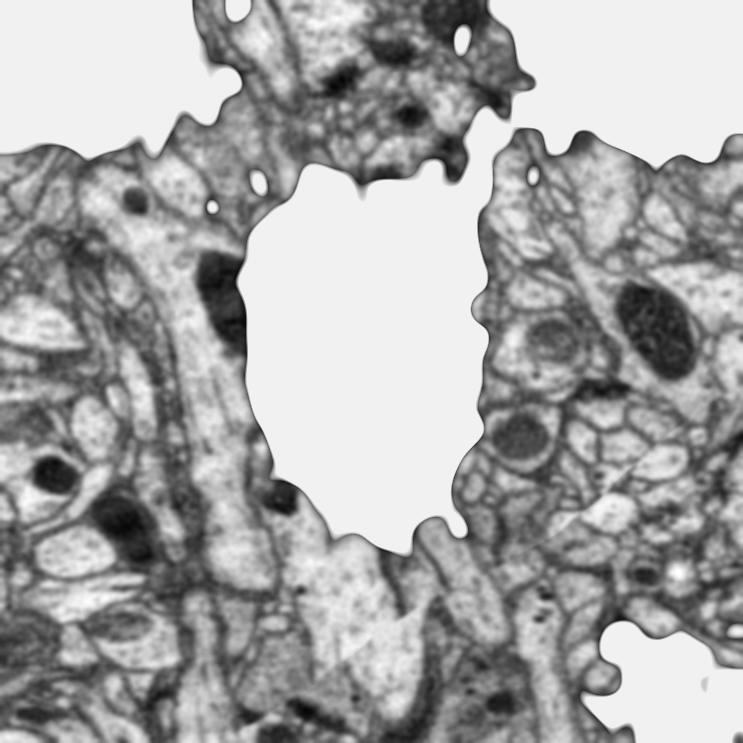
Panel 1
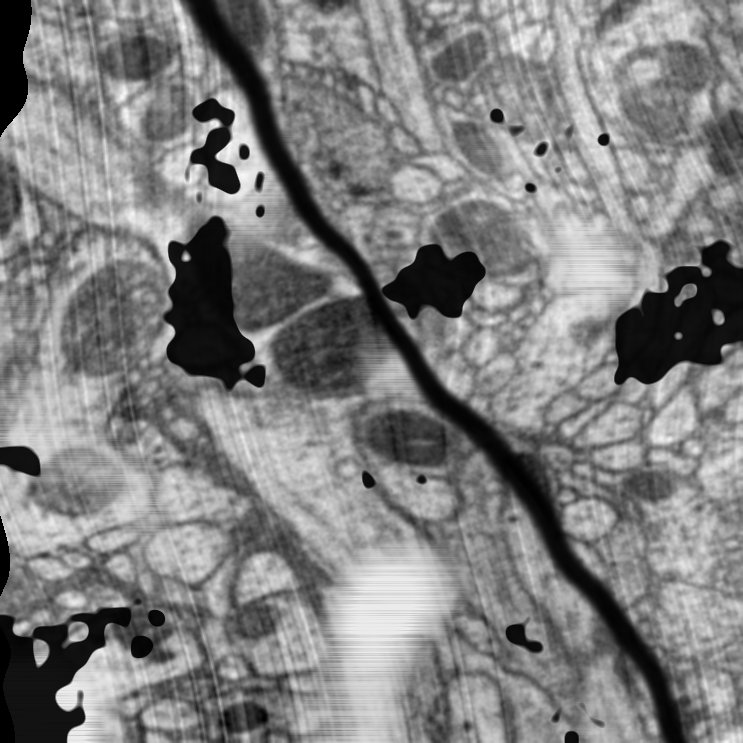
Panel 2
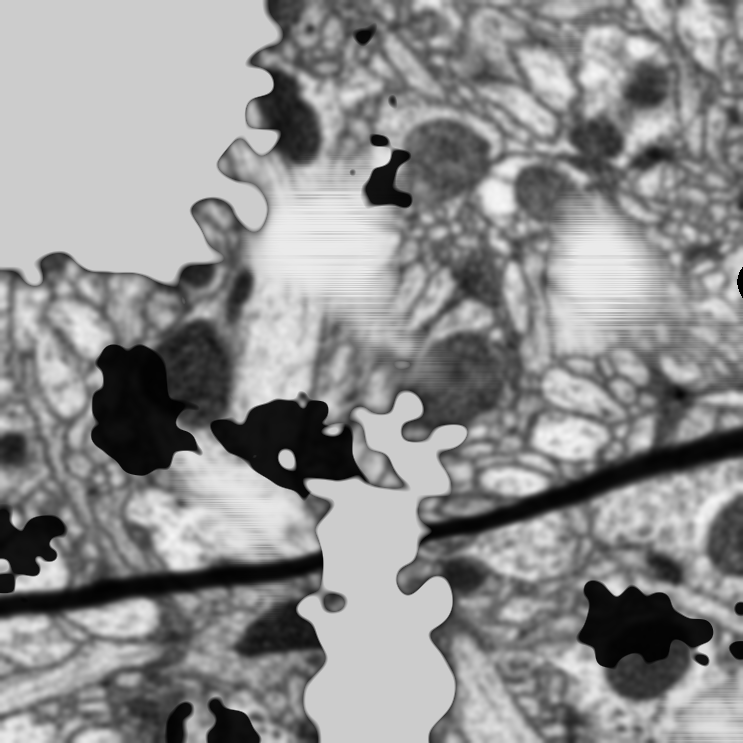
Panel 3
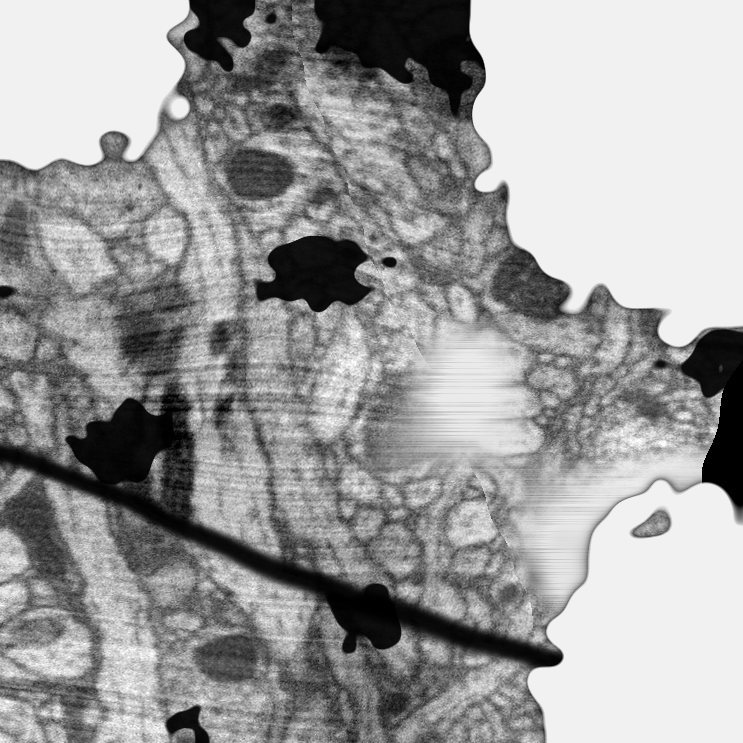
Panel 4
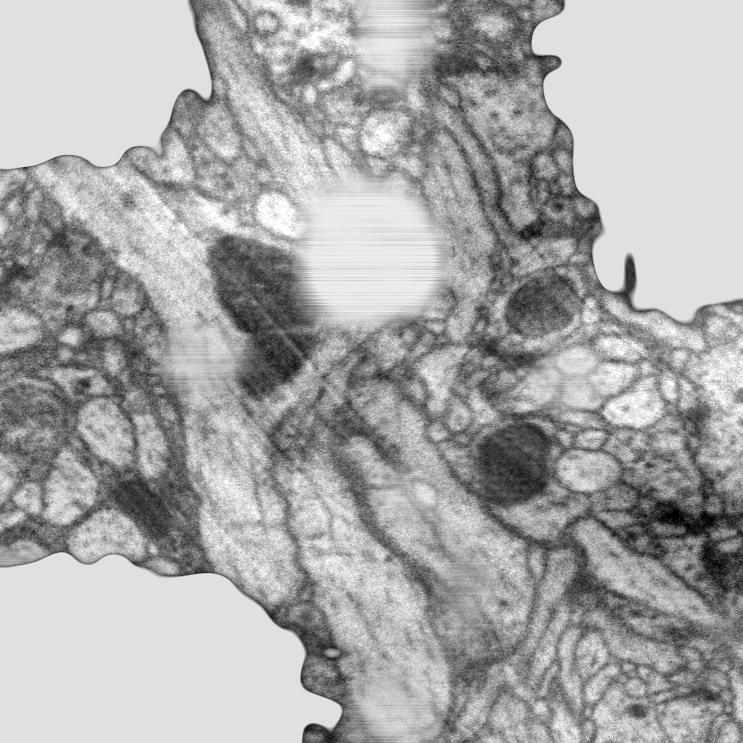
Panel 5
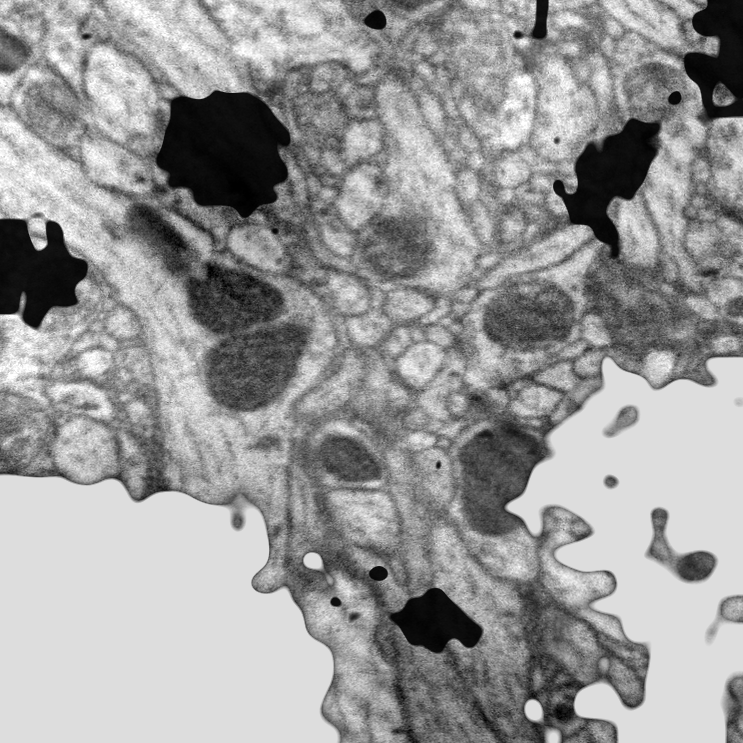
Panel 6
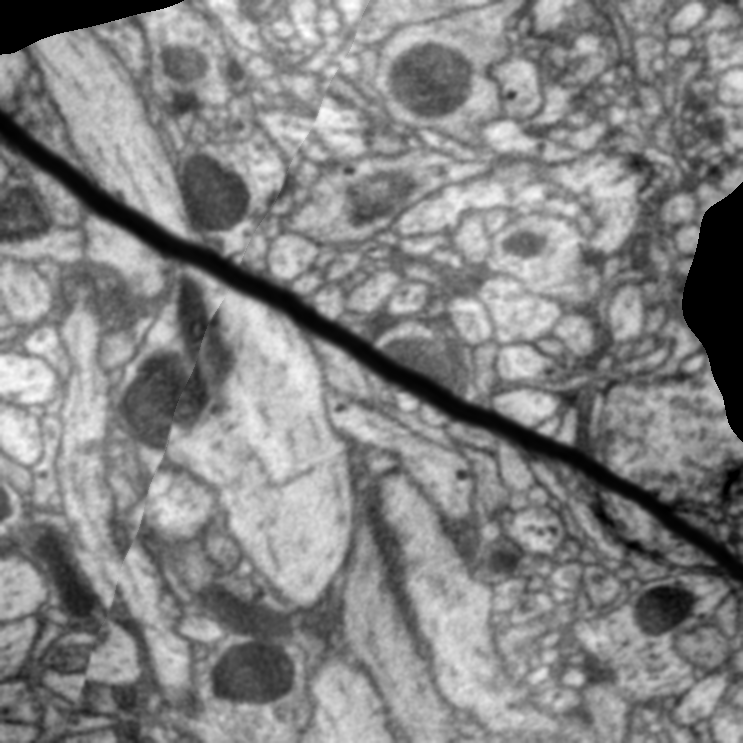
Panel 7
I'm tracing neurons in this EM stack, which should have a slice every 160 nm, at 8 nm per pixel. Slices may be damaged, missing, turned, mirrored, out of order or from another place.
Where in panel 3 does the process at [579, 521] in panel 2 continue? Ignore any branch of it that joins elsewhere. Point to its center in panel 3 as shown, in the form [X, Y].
[507, 482]

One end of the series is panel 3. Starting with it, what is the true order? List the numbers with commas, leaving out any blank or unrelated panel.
3, 7, 4, 1, 5, 6, 2

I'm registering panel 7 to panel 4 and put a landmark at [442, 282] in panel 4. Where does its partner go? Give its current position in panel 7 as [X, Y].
[443, 257]

